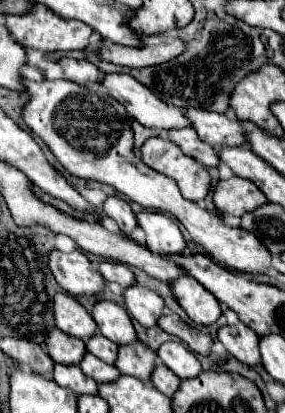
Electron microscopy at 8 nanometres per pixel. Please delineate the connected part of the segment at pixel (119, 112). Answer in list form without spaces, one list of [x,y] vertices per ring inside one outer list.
[[[27,81],[25,95],[29,97],[23,119],[27,127],[39,135],[57,161],[75,177],[95,179],[99,183],[115,187],[121,195],[139,203],[145,209],[157,209],[173,215],[215,261],[245,271],[251,275],[263,275],[263,269],[269,267],[269,251],[245,229],[233,229],[223,223],[221,213],[201,209],[197,203],[187,201],[173,179],[155,173],[133,153],[133,129],[129,125],[129,115],[125,107],[109,97],[105,89],[89,91],[73,81]]]

